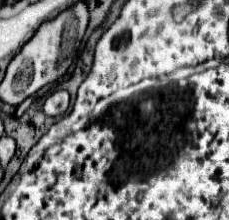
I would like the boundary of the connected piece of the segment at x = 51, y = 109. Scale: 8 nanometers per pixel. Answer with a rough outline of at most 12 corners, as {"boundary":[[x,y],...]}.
{"boundary":[[55,91],[43,103],[43,113],[59,117],[69,107],[69,93]]}

